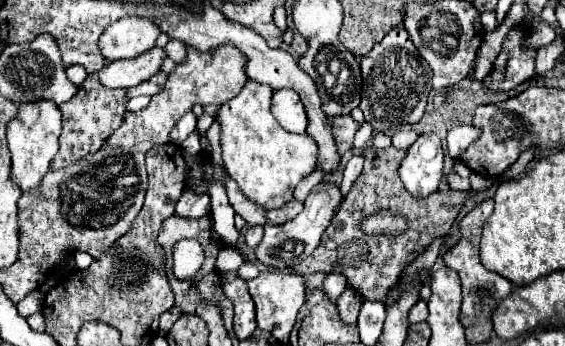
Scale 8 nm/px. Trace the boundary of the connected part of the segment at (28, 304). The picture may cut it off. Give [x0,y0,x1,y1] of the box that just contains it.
[17,289,43,317]

